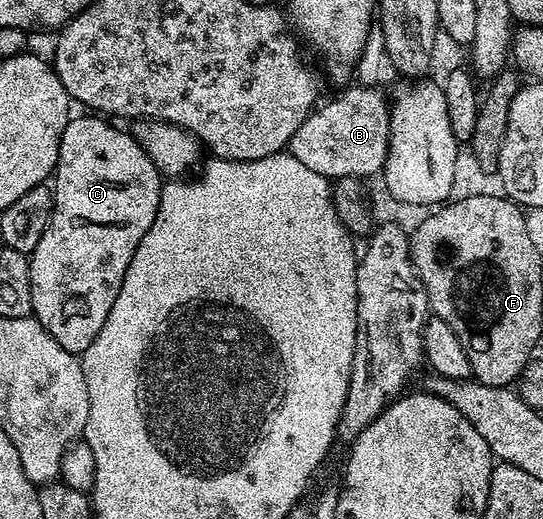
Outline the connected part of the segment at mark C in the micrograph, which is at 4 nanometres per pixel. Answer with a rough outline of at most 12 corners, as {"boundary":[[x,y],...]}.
{"boundary":[[72,117],[31,308],[81,356],[165,181],[134,133]]}

